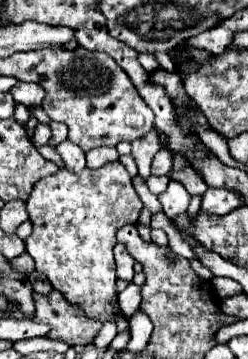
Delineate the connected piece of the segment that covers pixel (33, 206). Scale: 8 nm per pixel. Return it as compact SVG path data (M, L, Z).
M108 162L100 168L85 168L78 174L72 174L66 168L55 174L42 178L34 184L34 190L26 202L30 220L34 224L32 234L26 240L26 252L34 258L36 270L42 272L50 284L64 292L66 298L74 304L80 304L84 312L98 320L114 318L116 308L110 302L116 298L116 266L114 266L114 246L116 246L116 230L124 224L136 224L142 202L132 186L132 178L122 166L122 162Z

